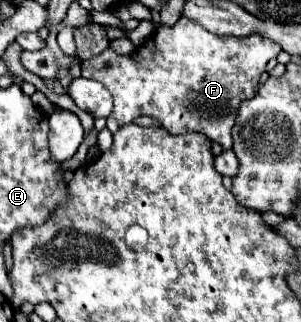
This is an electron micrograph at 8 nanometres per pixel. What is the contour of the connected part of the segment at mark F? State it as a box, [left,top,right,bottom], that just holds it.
[82,17,280,149]

